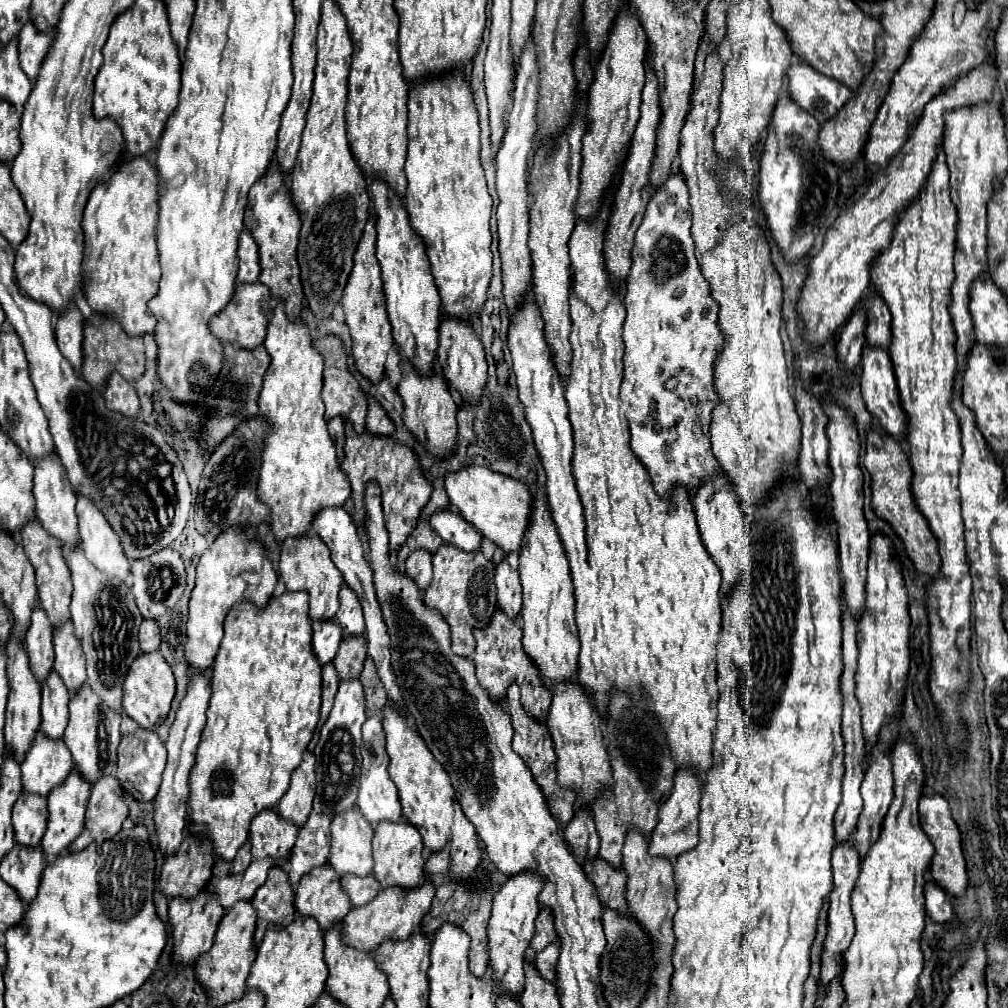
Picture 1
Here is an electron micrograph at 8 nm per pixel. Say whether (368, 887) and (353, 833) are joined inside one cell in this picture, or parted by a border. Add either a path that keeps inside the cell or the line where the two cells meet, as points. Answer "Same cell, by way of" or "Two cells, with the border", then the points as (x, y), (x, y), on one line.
Two cells, with the border (341, 877), (347, 875), (366, 877), (372, 873)

